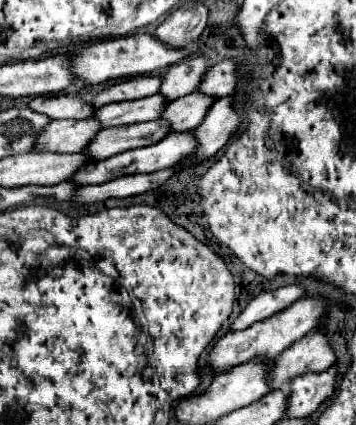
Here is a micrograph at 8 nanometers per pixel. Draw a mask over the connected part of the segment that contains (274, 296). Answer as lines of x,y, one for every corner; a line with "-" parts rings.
289,284
289,286
283,286
283,288
271,290
271,292
261,292
233,320
233,324
229,326
229,332
233,332
233,330
245,330
245,328
253,326
255,322
267,320
273,314
281,312
283,308
291,306
295,300
303,298
303,296
305,296
305,290
299,284

